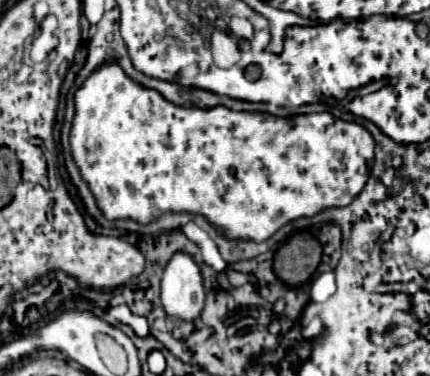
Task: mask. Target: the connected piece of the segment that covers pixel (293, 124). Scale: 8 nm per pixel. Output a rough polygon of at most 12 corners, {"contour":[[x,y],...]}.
{"contour":[[117,63],[75,93],[107,219],[269,239],[367,183],[367,129],[185,109]]}

